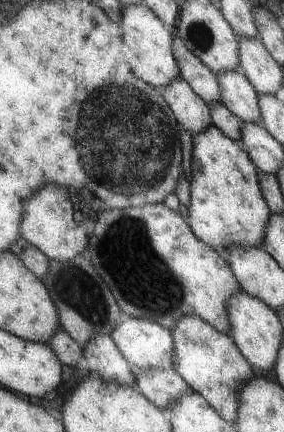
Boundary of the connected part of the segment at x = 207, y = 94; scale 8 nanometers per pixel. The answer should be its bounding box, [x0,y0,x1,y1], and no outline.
[172,37,220,105]

